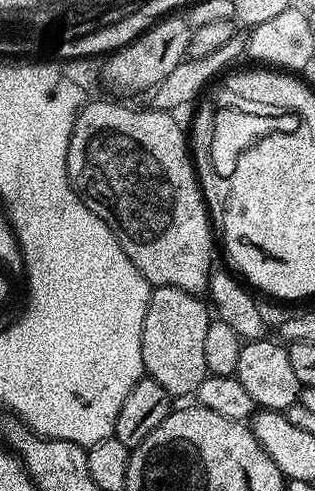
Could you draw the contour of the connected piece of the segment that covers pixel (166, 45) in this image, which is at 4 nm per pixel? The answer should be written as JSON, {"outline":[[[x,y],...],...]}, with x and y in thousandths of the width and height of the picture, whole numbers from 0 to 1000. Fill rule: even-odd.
{"outline":[[[530,33],[492,47],[479,59],[422,81],[410,92],[352,110],[356,130],[337,141],[324,165],[356,183],[356,193],[454,191],[552,153],[556,141],[597,116],[610,55],[590,43]]]}

